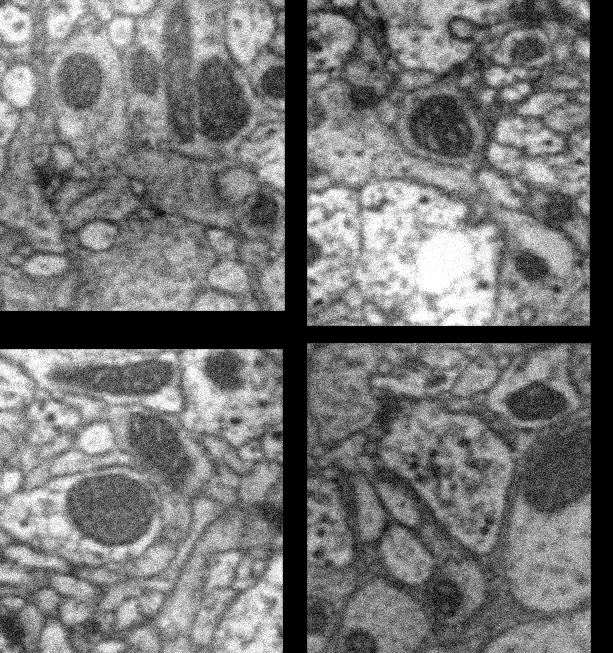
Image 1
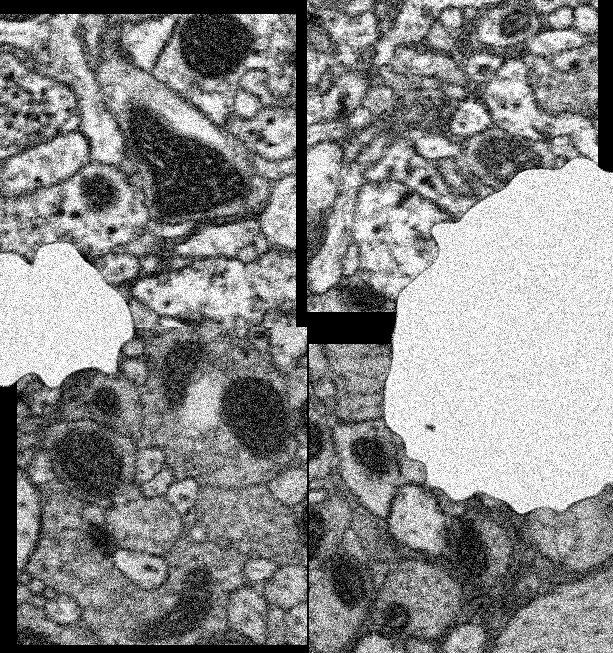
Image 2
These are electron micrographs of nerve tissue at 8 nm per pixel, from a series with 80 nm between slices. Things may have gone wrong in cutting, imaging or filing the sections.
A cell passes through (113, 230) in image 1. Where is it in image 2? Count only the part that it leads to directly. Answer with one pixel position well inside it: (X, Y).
(146, 570)

